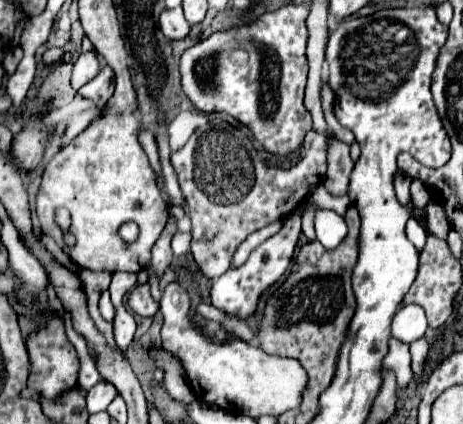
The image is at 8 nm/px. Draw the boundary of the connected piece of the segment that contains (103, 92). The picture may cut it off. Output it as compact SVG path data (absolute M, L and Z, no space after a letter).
M103 67L97 77L93 77L87 85L79 89L79 93L87 99L91 99L97 107L105 107L107 101L113 95L113 73L109 67Z

